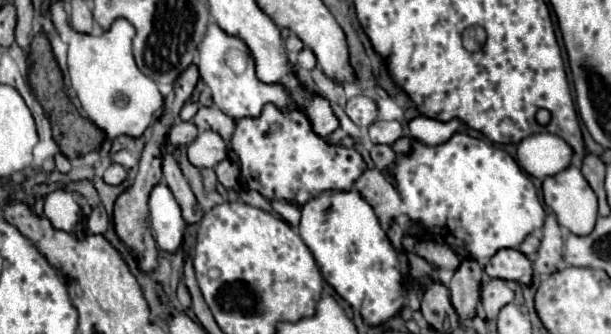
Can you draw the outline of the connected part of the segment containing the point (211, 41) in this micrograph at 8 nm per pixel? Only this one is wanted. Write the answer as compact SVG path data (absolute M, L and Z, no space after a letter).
M216 23L208 25L206 37L200 45L200 55L198 55L198 71L200 71L200 79L210 87L212 91L212 99L214 103L232 119L242 119L242 117L258 117L262 107L266 103L276 103L282 111L288 109L288 91L286 87L282 87L282 83L262 83L256 77L256 65L253 59L247 59L247 67L243 73L236 75L234 71L224 63L224 53L228 49L238 49L238 51L248 51L246 43L242 43L242 39L228 35L226 31L222 31Z

